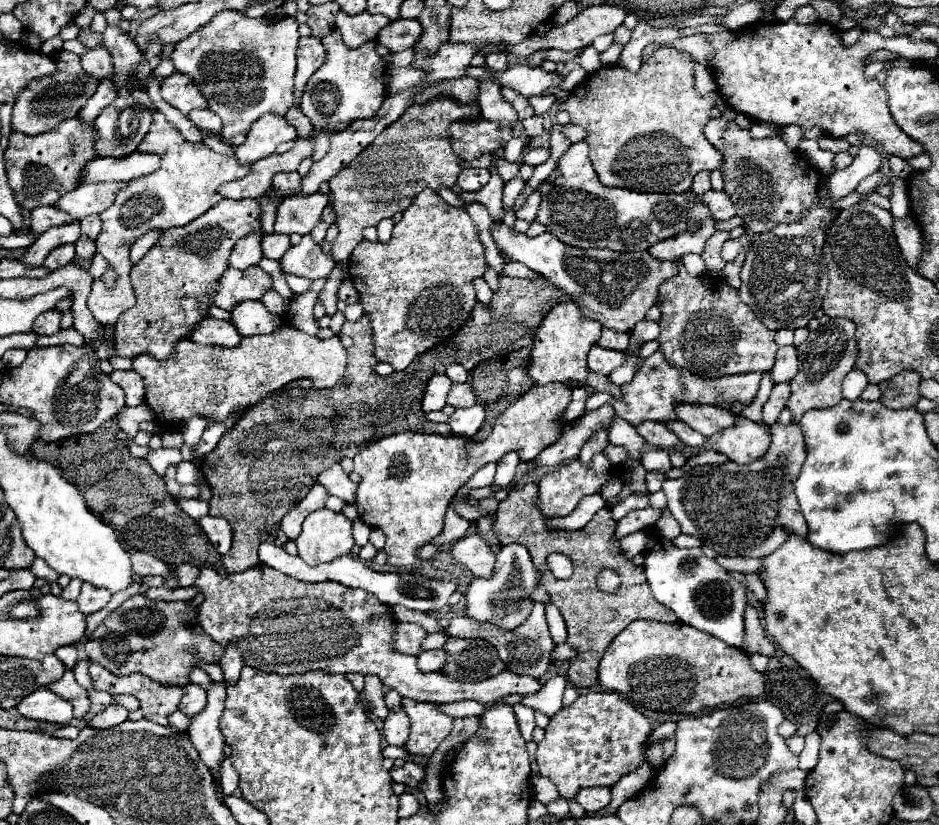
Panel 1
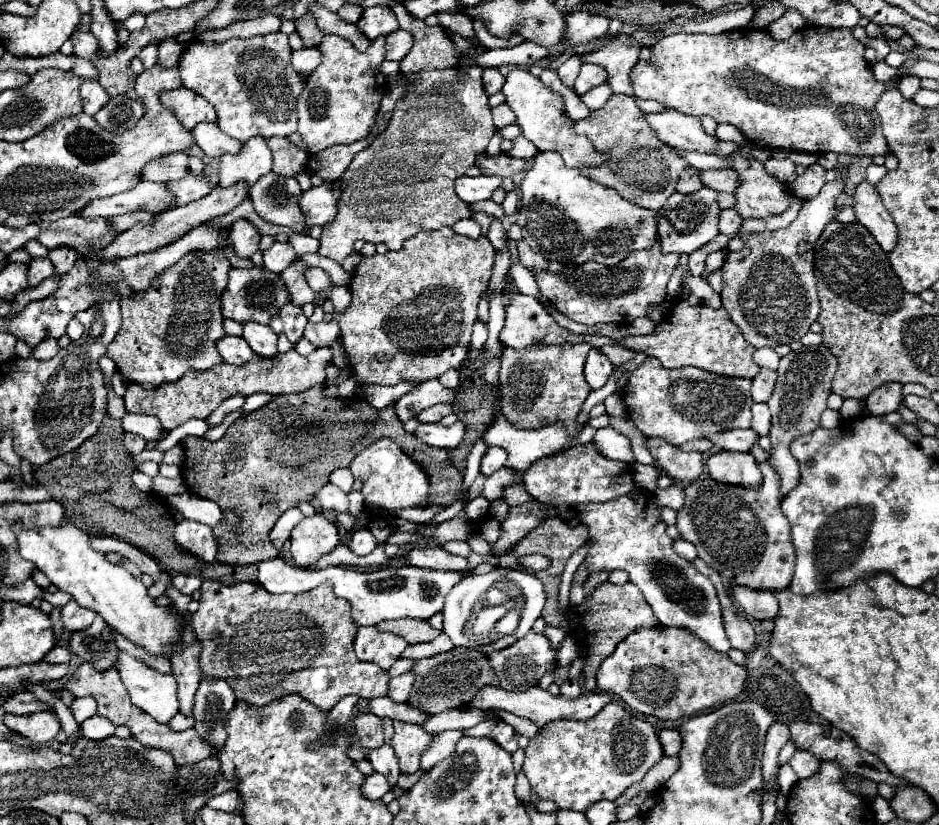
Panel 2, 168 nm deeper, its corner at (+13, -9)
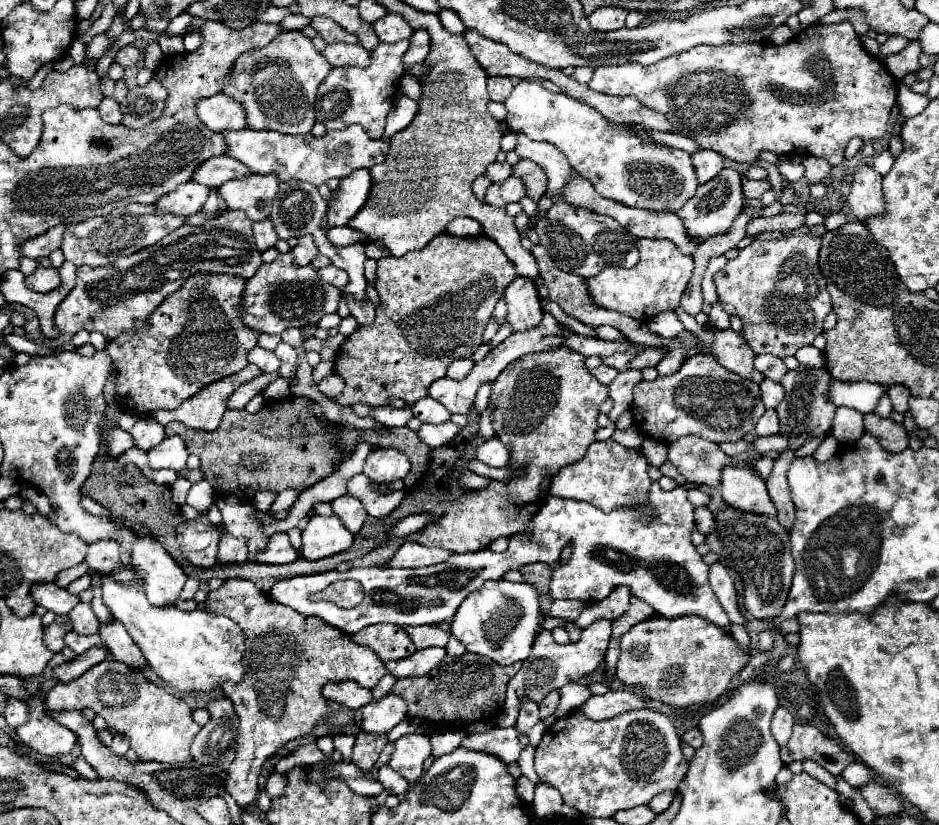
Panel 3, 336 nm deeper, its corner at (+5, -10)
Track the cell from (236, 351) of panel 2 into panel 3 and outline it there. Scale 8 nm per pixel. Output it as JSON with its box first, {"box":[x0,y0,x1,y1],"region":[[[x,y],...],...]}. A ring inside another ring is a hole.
{"box":[247,347,281,373],"region":[[[255,347],[255,351],[249,351],[247,361],[253,363],[253,365],[257,365],[257,367],[259,367],[261,371],[265,371],[265,373],[277,371],[279,365],[281,365],[281,361],[275,357],[273,351],[265,351],[265,349],[261,349],[261,347]]]}

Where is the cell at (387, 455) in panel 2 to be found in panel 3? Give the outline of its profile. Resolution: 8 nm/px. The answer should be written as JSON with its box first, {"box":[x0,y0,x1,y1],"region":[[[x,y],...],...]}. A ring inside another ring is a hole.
{"box":[363,449,411,483],"region":[[[375,449],[367,455],[363,473],[371,481],[393,483],[397,479],[405,479],[411,471],[409,459],[399,449]]]}

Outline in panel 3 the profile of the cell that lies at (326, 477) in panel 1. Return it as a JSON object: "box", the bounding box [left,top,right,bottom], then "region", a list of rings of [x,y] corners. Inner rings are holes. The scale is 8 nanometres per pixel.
{"box":[331,495,367,533],"region":[[[343,495],[343,497],[333,499],[331,507],[351,533],[357,533],[367,519],[367,511],[365,511],[363,503],[359,499],[355,499],[353,495]]]}

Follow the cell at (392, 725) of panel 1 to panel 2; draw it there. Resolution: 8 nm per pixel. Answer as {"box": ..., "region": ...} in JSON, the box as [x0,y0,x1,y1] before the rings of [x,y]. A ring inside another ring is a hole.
{"box":[367,744,399,788],"region":[[[383,744],[381,748],[371,750],[369,756],[367,756],[367,760],[371,762],[373,770],[379,772],[379,774],[383,774],[387,778],[389,786],[395,788],[397,778],[399,778],[399,766],[397,766],[397,756],[395,756],[391,744]]]}

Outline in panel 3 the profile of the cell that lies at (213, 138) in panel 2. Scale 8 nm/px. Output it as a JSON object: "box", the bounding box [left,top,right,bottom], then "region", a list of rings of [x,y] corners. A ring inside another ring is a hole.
{"box":[221,125,389,185],"region":[[[353,125],[343,131],[327,131],[323,137],[307,135],[283,135],[277,131],[221,131],[225,135],[225,143],[229,143],[229,151],[225,155],[241,161],[253,173],[271,173],[275,171],[279,181],[299,179],[313,185],[321,185],[327,179],[341,179],[355,169],[369,169],[381,163],[389,151],[389,141],[383,139],[369,139],[367,133]]]}

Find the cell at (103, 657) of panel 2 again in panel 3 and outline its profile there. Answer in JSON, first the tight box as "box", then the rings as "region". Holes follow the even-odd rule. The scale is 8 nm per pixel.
{"box":[65,631,105,653],"region":[[[69,631],[69,633],[65,635],[65,643],[67,643],[75,653],[85,653],[89,647],[105,645],[105,641],[101,639],[99,633],[95,633],[95,635],[77,635],[75,631]]]}

